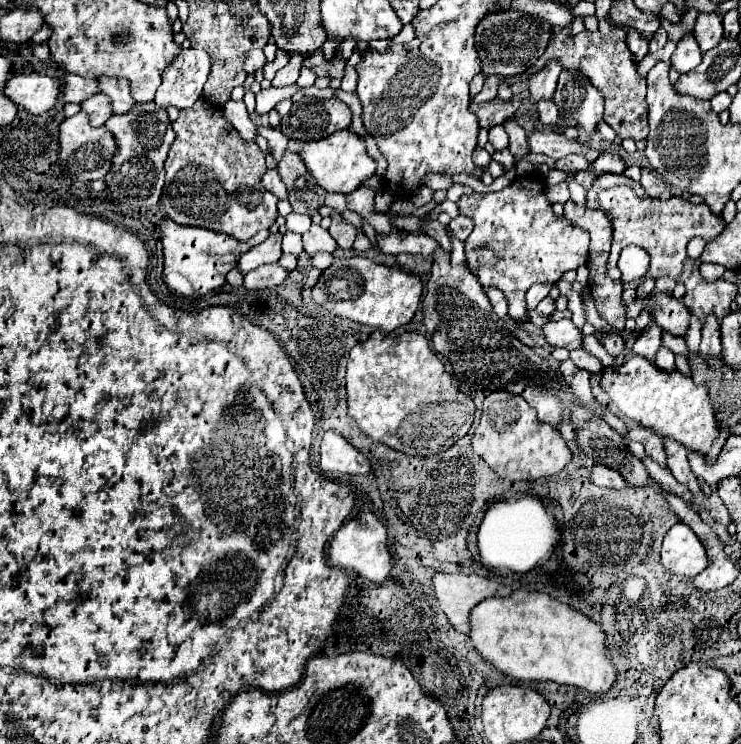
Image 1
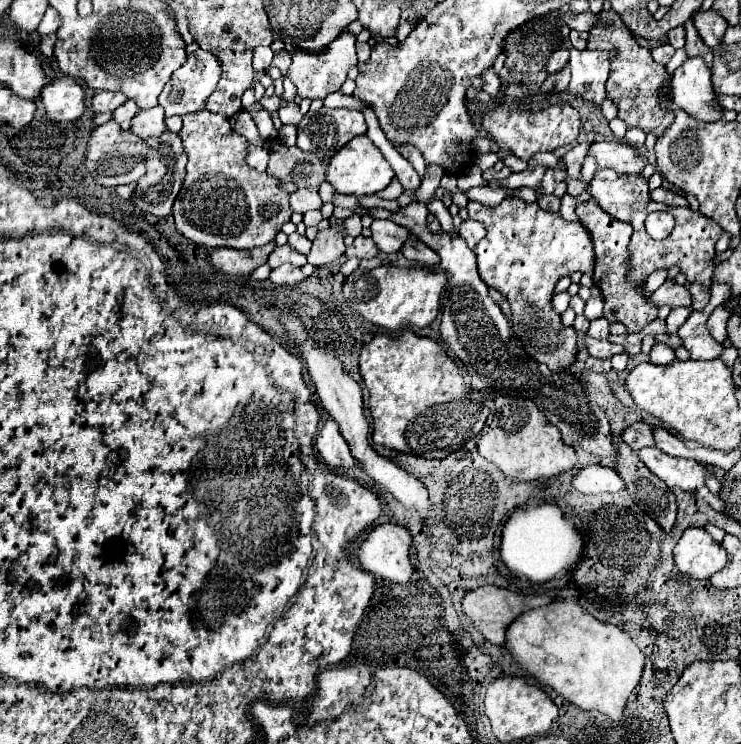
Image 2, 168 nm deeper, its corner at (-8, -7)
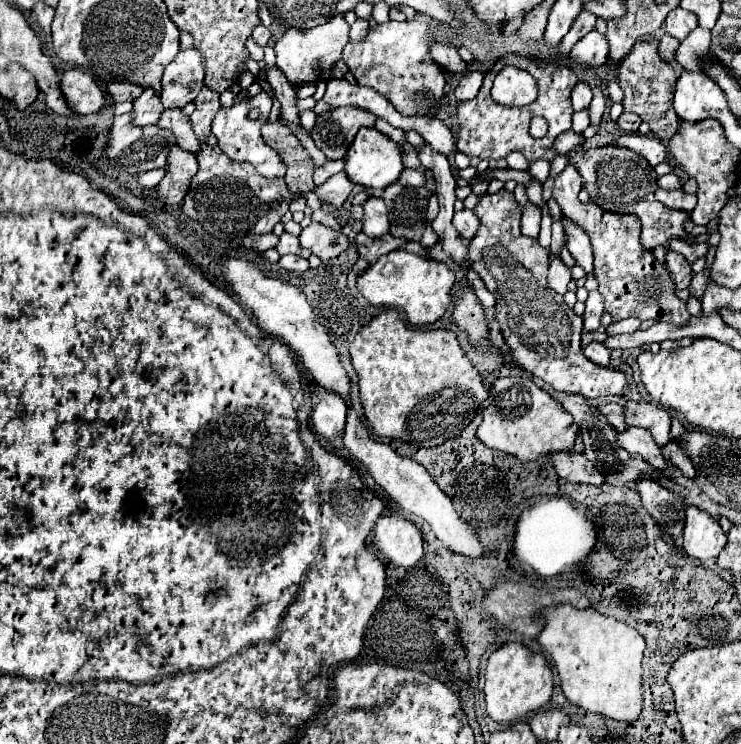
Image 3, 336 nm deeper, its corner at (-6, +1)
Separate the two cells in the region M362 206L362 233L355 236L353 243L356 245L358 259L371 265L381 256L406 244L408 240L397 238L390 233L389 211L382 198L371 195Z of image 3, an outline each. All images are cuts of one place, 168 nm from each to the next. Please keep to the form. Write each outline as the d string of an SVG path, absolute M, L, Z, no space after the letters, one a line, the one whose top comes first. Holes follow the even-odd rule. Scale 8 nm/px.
M372 196L366 200L363 206L362 233L371 238L379 238L383 234L390 233L390 216L388 208L382 198Z
M358 233L353 243L356 245L358 259L367 261L368 265L371 265L377 262L381 256L395 251L407 242L408 240L392 236L391 233L383 234L379 238L371 238L367 234Z

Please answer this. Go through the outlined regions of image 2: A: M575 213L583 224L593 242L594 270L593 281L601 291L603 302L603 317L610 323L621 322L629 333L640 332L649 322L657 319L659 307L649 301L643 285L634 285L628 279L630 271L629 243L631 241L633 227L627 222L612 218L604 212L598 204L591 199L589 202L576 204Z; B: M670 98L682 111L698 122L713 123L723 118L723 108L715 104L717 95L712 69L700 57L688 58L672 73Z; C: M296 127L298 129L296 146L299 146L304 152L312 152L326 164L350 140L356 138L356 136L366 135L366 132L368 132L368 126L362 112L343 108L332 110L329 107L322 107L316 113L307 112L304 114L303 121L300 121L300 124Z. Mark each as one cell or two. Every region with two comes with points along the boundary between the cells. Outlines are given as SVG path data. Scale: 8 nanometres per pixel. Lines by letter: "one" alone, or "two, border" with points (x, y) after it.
A: one
B: one
C: one

